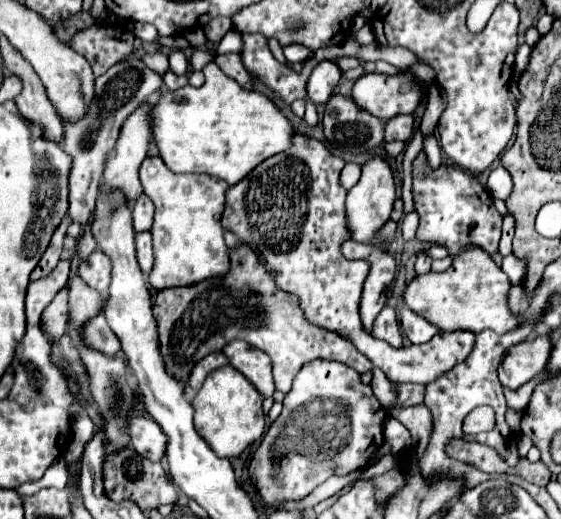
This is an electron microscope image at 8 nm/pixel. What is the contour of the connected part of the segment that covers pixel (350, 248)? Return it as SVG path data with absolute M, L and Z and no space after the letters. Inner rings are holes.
M345 241L341 245L341 253L349 261L365 259L369 261L369 275L363 285L361 297L361 321L365 331L371 331L371 325L379 311L387 303L387 289L395 279L395 259L387 251L379 251L373 245L363 245L357 241Z

